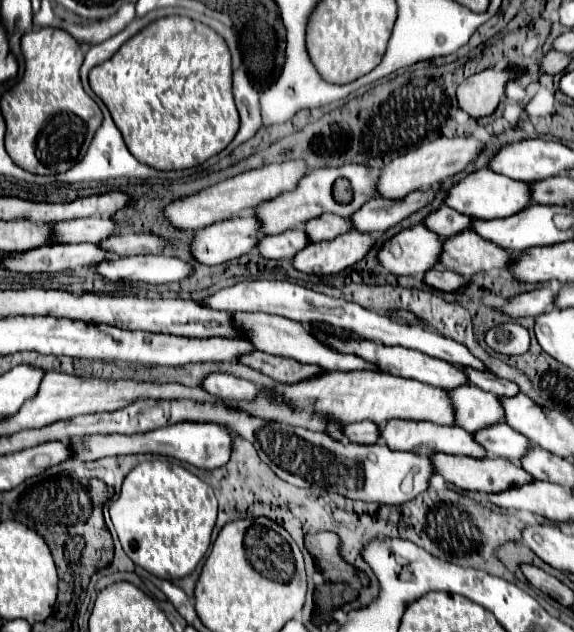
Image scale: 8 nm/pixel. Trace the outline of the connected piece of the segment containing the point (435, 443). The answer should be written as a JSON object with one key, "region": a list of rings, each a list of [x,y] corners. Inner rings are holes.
{"region":[[[391,419],[379,429],[379,439],[383,439],[389,449],[397,451],[411,451],[411,453],[449,453],[449,455],[469,455],[469,457],[485,457],[487,453],[483,447],[479,447],[471,433],[465,429],[459,429],[455,425],[435,425],[431,421],[407,421],[407,419]]]}

